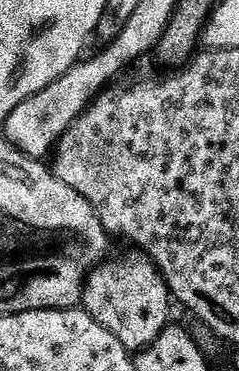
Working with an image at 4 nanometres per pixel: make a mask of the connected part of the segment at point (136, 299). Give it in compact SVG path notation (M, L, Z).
M145 256L134 257L138 258L118 258L115 262L107 260L101 266L95 266L87 276L86 284L82 288L81 305L86 313L92 316L92 320L96 320L101 326L108 328L108 332L112 332L112 336L116 336L116 340L120 340L120 344L124 344L126 350L141 352L156 341L162 330L171 321L172 295L157 266Z

